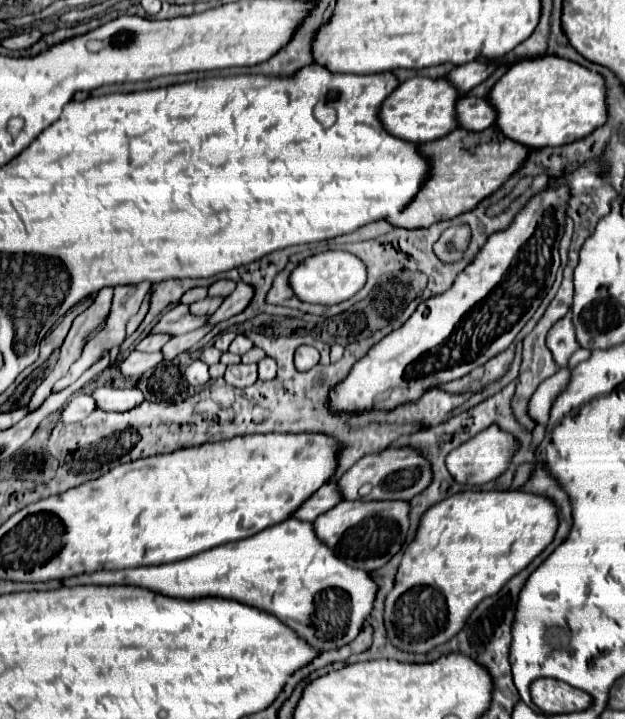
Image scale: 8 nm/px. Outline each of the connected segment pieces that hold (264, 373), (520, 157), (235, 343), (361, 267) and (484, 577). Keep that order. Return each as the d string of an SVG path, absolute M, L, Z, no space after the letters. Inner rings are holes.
M266 356L258 362L258 379L260 380L272 380L276 376L276 362Z
M458 128L456 132L450 132L440 140L422 144L420 152L430 158L432 166L430 180L422 186L418 196L400 214L388 218L388 222L402 228L426 228L440 220L450 220L458 214L470 212L478 206L478 202L498 192L504 186L504 182L522 168L526 152L530 152L530 148L510 138L496 140L494 136L494 128L488 128L484 132L470 132Z
M238 334L238 336L232 340L228 352L232 352L232 354L244 354L244 352L248 352L250 348L252 348L252 342L250 342L244 334Z
M330 250L330 252L320 252L316 256L310 256L304 262L300 262L296 270L290 274L290 284L300 300L310 304L324 304L324 306L332 306L352 298L356 292L364 288L366 280L368 280L366 264L362 264L358 256L342 250Z
M470 490L458 492L430 508L420 522L418 534L400 562L396 586L386 598L384 624L390 642L400 650L428 652L430 648L450 640L458 634L470 612L518 572L522 572L538 554L542 554L554 540L558 530L558 506L548 496L538 496L522 490Z

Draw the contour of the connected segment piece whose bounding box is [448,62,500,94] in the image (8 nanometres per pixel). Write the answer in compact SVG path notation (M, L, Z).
M468 62L468 64L462 64L458 68L454 68L448 78L450 82L456 84L456 88L460 90L460 94L468 94L474 86L482 84L500 64L482 64L482 62Z

